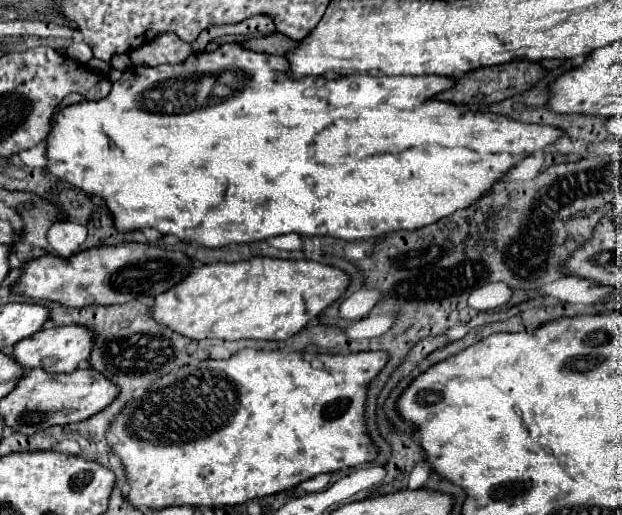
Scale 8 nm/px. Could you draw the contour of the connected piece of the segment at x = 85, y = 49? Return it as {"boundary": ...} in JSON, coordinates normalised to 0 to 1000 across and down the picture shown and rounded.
{"boundary":[[[119,76],[116,87],[106,95],[106,107],[125,122],[138,122],[141,115],[148,115],[148,95],[132,76]]]}

